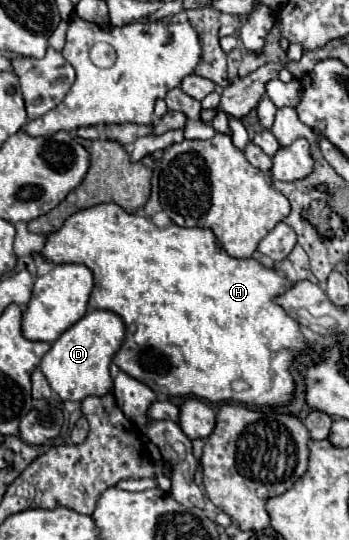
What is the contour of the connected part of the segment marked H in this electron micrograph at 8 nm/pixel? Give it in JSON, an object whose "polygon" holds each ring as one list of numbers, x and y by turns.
{"polygon":[[99,204,87,210,81,210,73,216,69,216,63,224,61,230,57,230,55,234,49,234,45,248,41,250,45,260,51,260,55,264,65,264,65,262,75,262,75,264,85,264,87,268,91,268,93,276,95,276,95,288,91,292,91,300,89,304,93,308,103,308,103,310,111,310,115,314,119,314,127,326,127,336,125,342,121,346,121,350,115,354,113,362,127,372,129,376,133,376,135,380,143,382,145,386,149,386,155,394,163,394,163,396,181,396,181,398,201,398,201,400,209,400,209,402,241,402,247,406,287,406,293,402,295,398,295,380,289,372,291,364,295,362,297,354,307,354,309,352,309,344,301,332,299,322,295,322,291,316,285,314,285,310,273,302,273,298,281,296,285,290,291,288,291,282,279,274,273,268,265,268,259,260,255,258,233,258,229,256,221,246,217,248,217,238,209,228,181,228,177,224,159,228,153,224,151,218,141,218,137,214,127,214,121,206,117,204]]}

